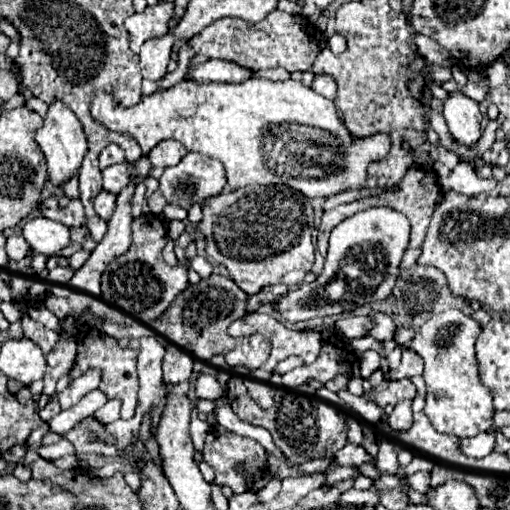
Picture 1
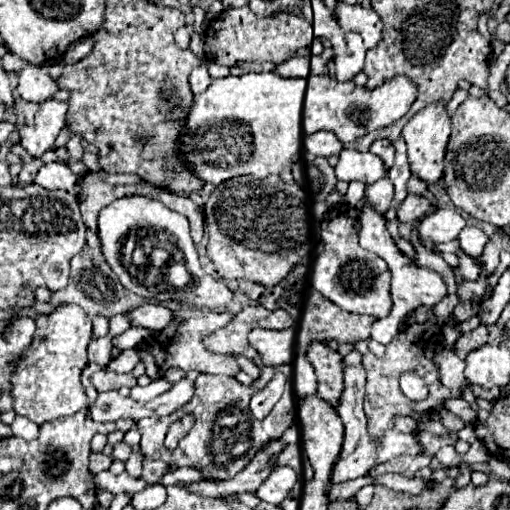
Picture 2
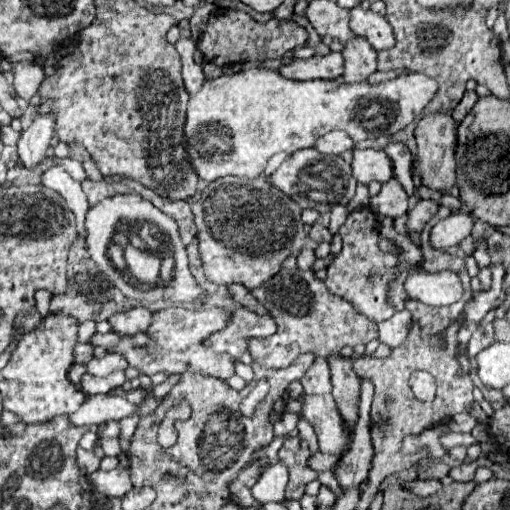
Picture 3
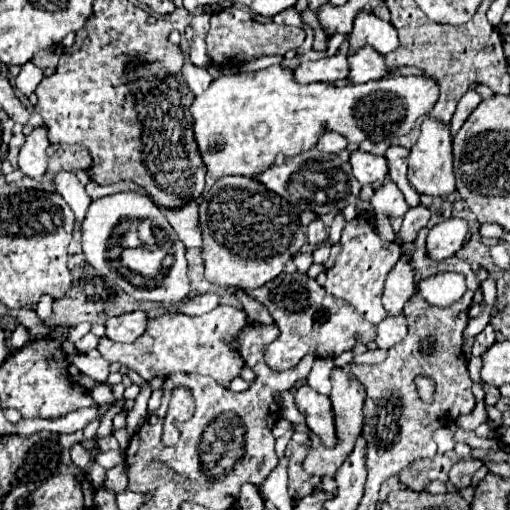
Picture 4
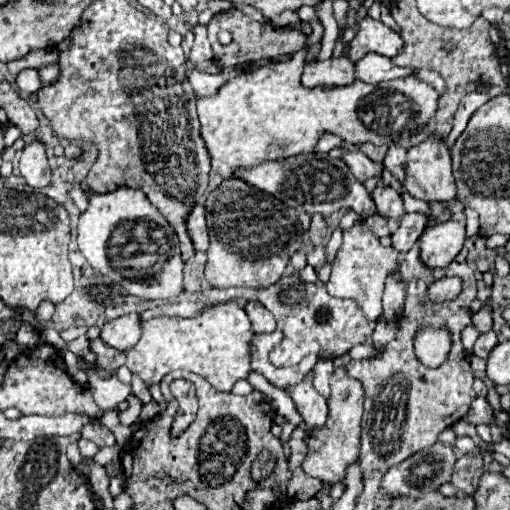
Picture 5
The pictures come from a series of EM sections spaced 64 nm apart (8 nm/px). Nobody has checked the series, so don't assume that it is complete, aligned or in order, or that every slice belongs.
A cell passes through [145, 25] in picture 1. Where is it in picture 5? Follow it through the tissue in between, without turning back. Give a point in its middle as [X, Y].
[374, 36]

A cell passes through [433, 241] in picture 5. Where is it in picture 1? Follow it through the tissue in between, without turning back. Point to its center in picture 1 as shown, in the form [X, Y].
[45, 237]

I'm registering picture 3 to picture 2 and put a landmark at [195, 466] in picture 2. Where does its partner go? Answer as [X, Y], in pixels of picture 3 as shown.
[186, 466]

